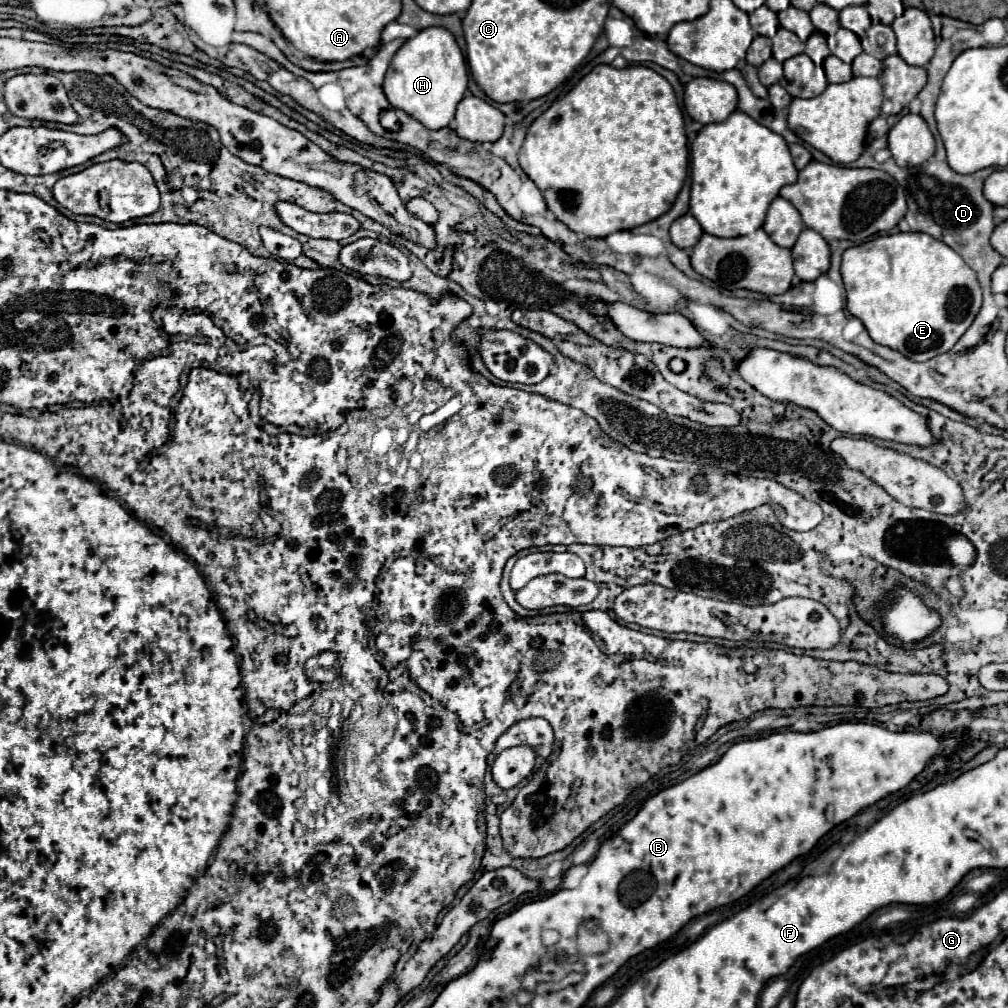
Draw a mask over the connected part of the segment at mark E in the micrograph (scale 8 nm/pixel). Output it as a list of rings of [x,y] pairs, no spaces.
[[[926,233],[878,235],[858,247],[846,249],[842,255],[842,279],[848,293],[848,311],[864,323],[870,337],[912,361],[928,361],[950,351],[982,307],[982,289],[976,273],[954,249]]]

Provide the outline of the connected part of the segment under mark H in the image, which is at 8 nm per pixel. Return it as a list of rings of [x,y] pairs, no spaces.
[[[428,27],[416,37],[408,39],[394,55],[386,79],[384,93],[392,107],[406,111],[410,117],[418,119],[424,127],[436,131],[448,127],[454,119],[456,105],[462,101],[468,89],[468,67],[466,59],[444,27]]]

